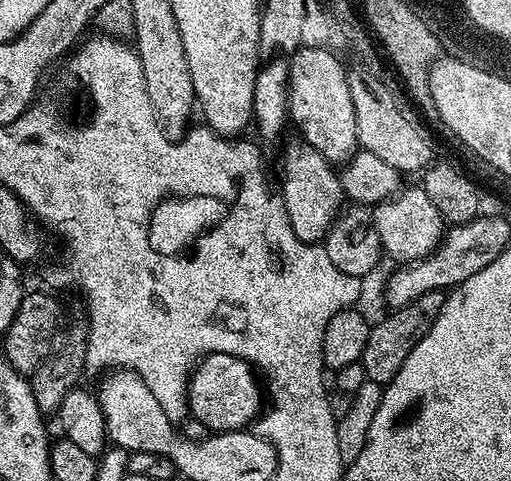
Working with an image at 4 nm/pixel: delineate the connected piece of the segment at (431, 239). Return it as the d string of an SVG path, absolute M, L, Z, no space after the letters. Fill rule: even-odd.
M419 185L401 189L392 198L379 202L372 210L372 223L380 237L380 244L385 255L397 258L397 263L417 262L435 250L444 237L446 223L437 208L430 202L424 189Z

